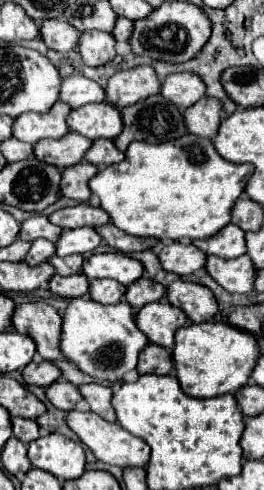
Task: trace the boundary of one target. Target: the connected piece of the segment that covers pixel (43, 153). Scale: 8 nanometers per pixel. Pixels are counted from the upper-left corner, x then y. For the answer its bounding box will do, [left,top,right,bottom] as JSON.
[34,133,92,169]

